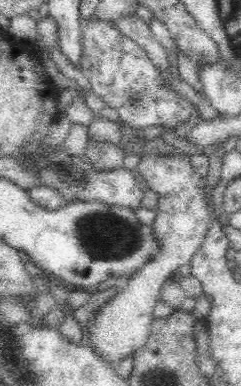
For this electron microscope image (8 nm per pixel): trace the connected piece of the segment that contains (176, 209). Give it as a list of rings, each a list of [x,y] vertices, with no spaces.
[[[184,152],[170,155],[152,153],[152,156],[146,156],[138,164],[137,174],[148,188],[159,194],[154,223],[159,238],[162,238],[163,248],[154,261],[144,265],[140,272],[118,287],[117,293],[98,312],[89,326],[93,348],[116,369],[122,359],[144,346],[150,324],[155,320],[153,308],[160,299],[162,285],[180,266],[189,264],[203,245],[211,226],[209,208],[203,195],[205,186],[190,163],[190,155]]]

